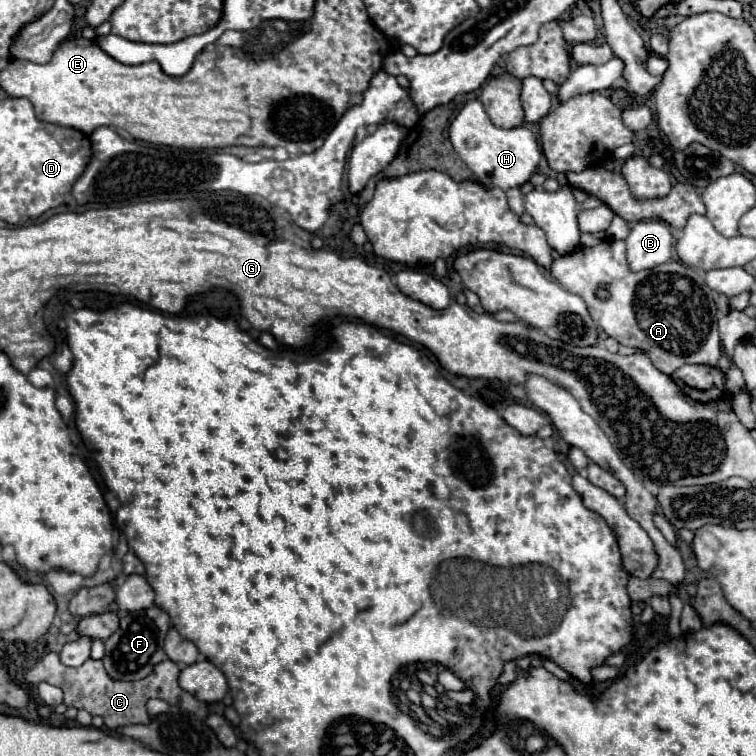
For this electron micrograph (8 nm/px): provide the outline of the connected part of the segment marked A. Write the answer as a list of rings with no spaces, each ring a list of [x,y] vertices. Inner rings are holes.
[[[605,238],[593,248],[577,248],[561,258],[557,258],[551,264],[551,276],[563,284],[565,290],[581,296],[587,302],[589,314],[597,326],[615,338],[623,346],[633,346],[633,348],[643,348],[649,356],[653,366],[661,370],[663,374],[673,374],[677,368],[683,364],[707,364],[707,366],[717,366],[721,358],[719,350],[719,332],[717,332],[717,302],[715,302],[715,292],[705,284],[705,274],[697,272],[681,262],[665,262],[653,270],[643,270],[643,272],[631,272],[627,268],[625,260],[625,242],[615,240],[615,238]],[[603,286],[607,290],[607,298],[599,300],[595,296],[597,288]]]

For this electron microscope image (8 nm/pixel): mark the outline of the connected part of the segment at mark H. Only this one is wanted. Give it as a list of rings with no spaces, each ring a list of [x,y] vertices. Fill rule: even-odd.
[[[479,100],[467,102],[457,118],[449,126],[449,140],[459,154],[459,158],[467,164],[467,168],[479,178],[485,186],[495,186],[501,190],[509,190],[515,186],[523,186],[531,174],[535,172],[541,152],[533,132],[525,126],[517,128],[497,128],[483,110]]]

